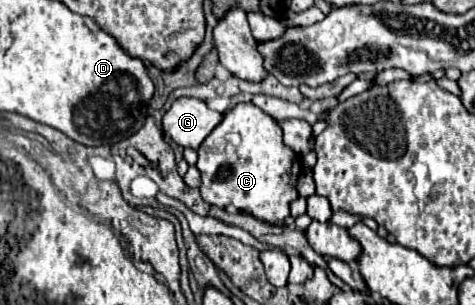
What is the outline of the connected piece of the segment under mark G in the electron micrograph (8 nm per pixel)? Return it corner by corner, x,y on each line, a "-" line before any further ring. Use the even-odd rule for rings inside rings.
178,98
164,114
162,130
182,148
196,150
220,120
222,114
210,110
202,100

